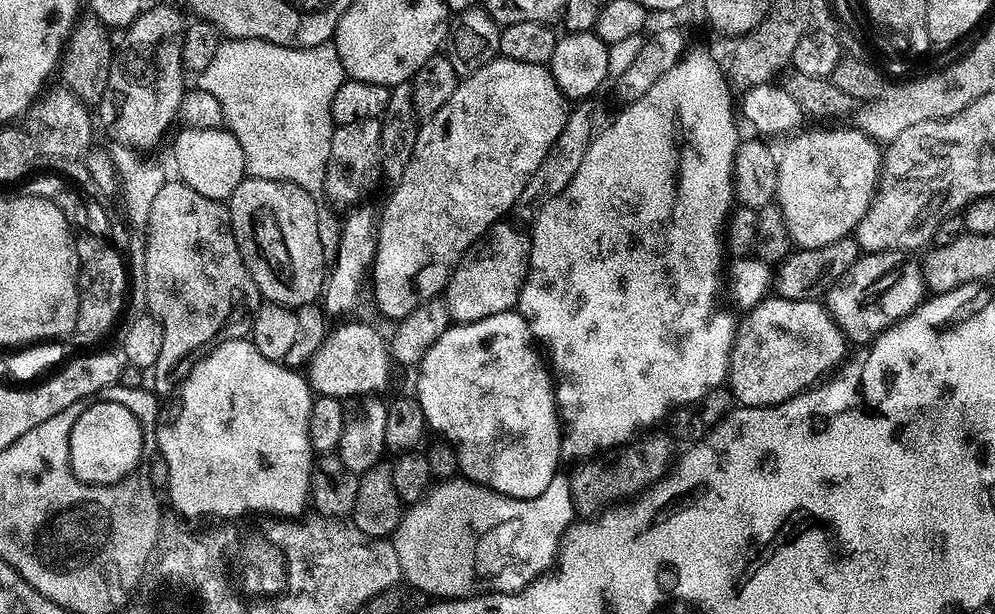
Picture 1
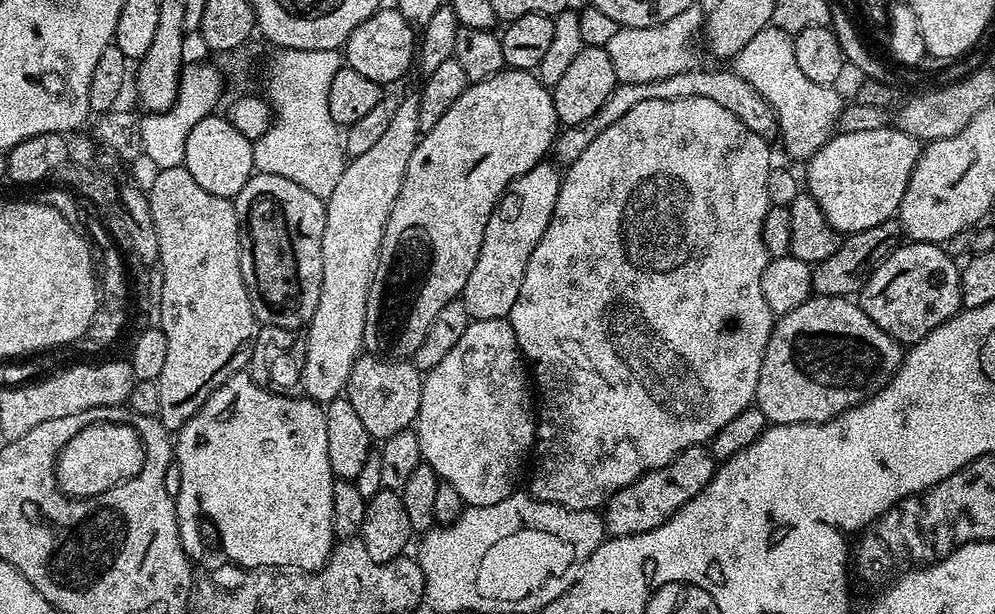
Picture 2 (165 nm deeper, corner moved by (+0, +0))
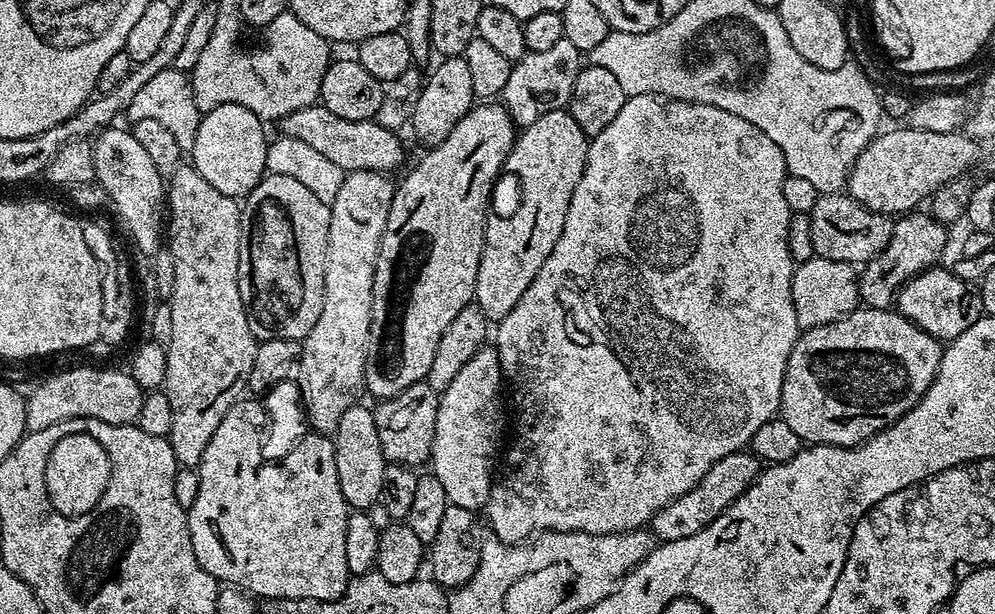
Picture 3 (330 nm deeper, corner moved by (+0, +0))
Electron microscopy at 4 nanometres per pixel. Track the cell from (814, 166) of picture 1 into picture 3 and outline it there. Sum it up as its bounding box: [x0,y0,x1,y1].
[847,126,977,214]

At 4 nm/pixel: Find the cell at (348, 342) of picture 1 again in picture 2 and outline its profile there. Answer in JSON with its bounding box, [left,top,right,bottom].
[346,354,423,442]

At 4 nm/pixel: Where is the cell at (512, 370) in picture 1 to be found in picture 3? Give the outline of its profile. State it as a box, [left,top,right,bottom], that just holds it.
[430,346,504,512]

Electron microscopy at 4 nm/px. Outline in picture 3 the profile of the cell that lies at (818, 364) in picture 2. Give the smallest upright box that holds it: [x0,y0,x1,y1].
[778,306,942,448]

